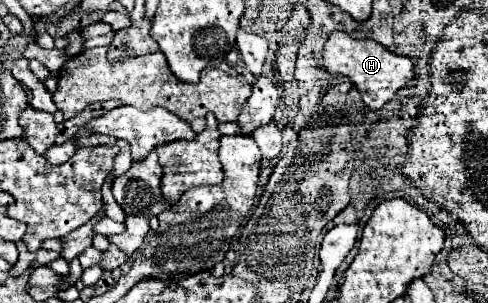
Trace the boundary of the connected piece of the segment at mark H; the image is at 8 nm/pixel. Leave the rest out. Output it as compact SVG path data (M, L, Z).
M342 31L330 33L330 37L322 49L322 61L324 61L324 69L328 73L340 73L340 75L350 77L350 81L360 91L362 101L370 109L380 109L384 103L388 103L394 97L394 93L400 87L408 85L408 81L414 75L414 63L410 61L410 57L396 55L390 49L386 49L384 45L378 45L376 41L355 39Z

